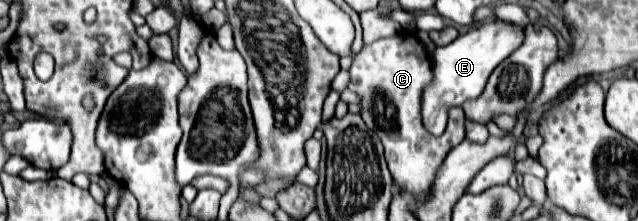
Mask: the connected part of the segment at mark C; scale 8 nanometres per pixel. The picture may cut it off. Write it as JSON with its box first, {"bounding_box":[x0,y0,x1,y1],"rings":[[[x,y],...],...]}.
{"bounding_box":[348,32,464,202],"rings":[[[402,32],[392,38],[380,38],[372,42],[370,46],[362,48],[354,56],[354,64],[350,68],[350,84],[348,88],[356,94],[362,96],[362,118],[368,128],[374,128],[374,132],[380,136],[384,150],[386,150],[386,162],[388,170],[394,178],[394,182],[400,186],[402,192],[410,194],[416,202],[424,200],[428,192],[432,192],[432,180],[436,178],[436,172],[440,170],[440,164],[444,162],[444,156],[458,146],[464,140],[464,112],[458,106],[452,106],[448,110],[448,126],[442,136],[432,136],[424,126],[422,126],[422,94],[426,84],[432,82],[432,60],[428,58],[428,52],[424,46],[418,42],[414,34]]]}

